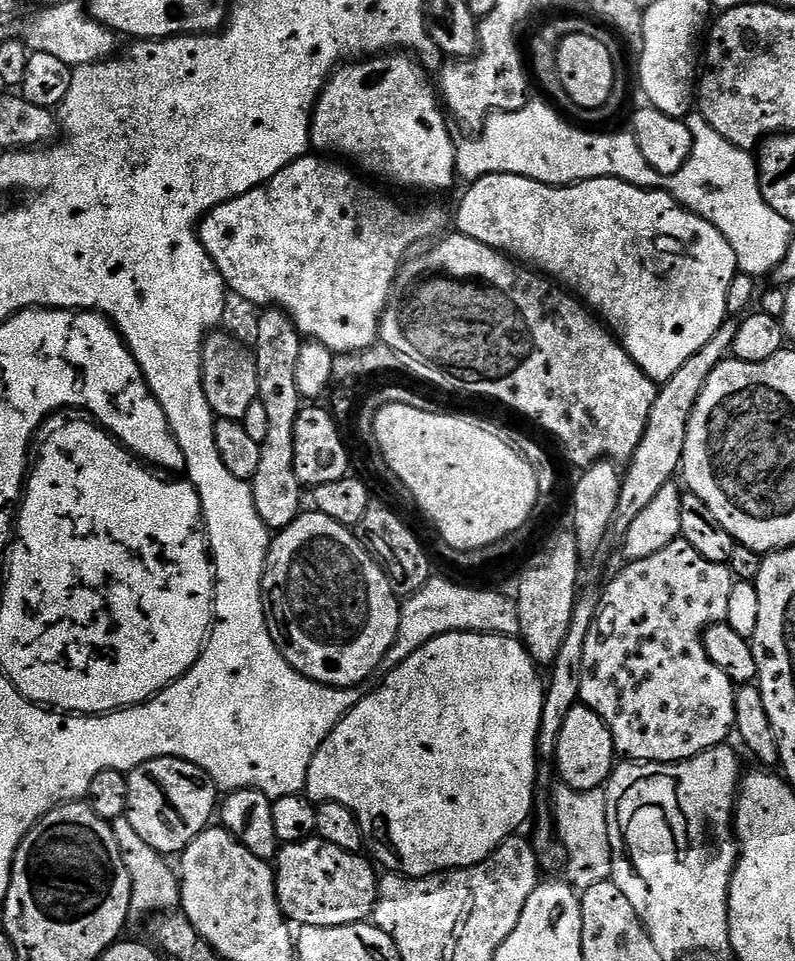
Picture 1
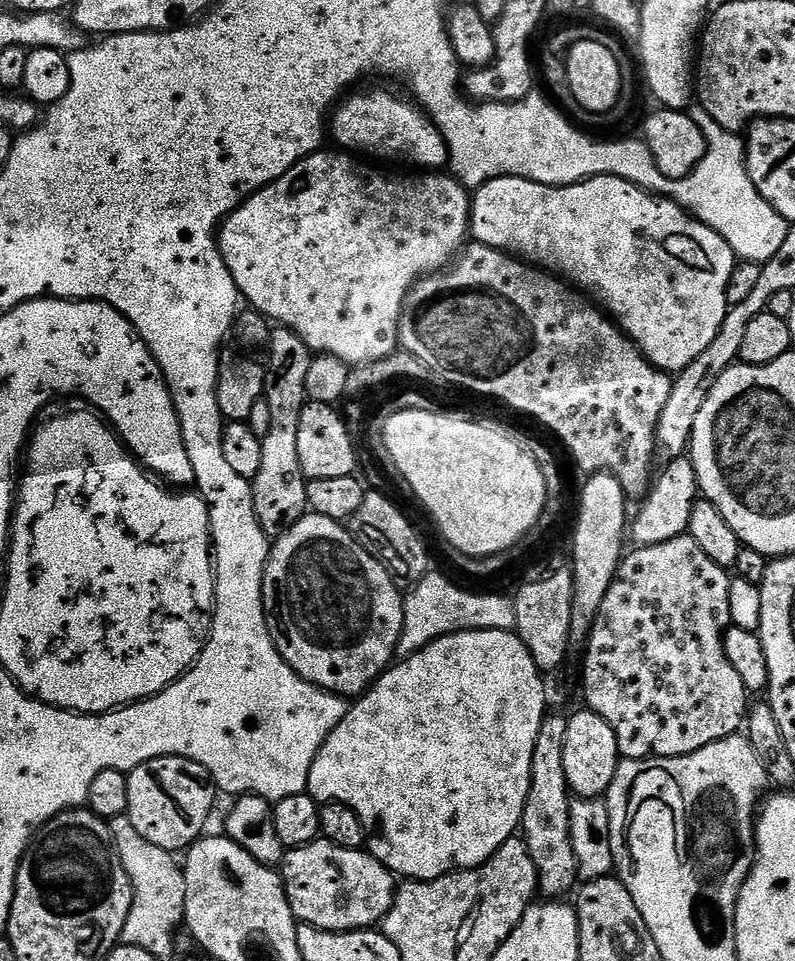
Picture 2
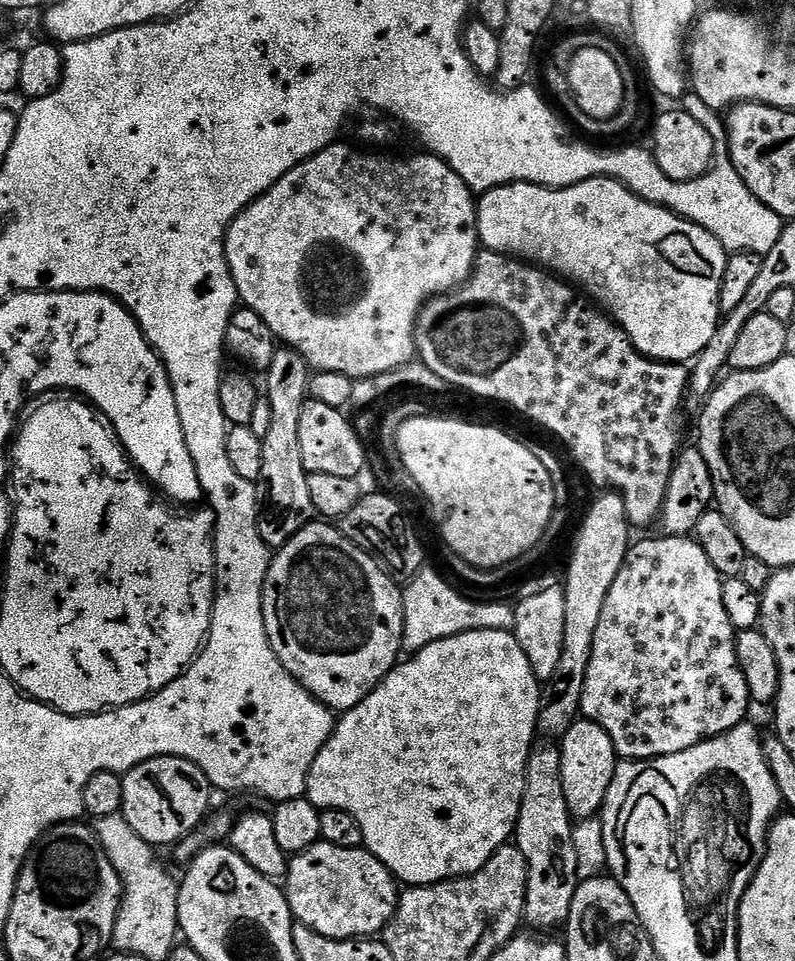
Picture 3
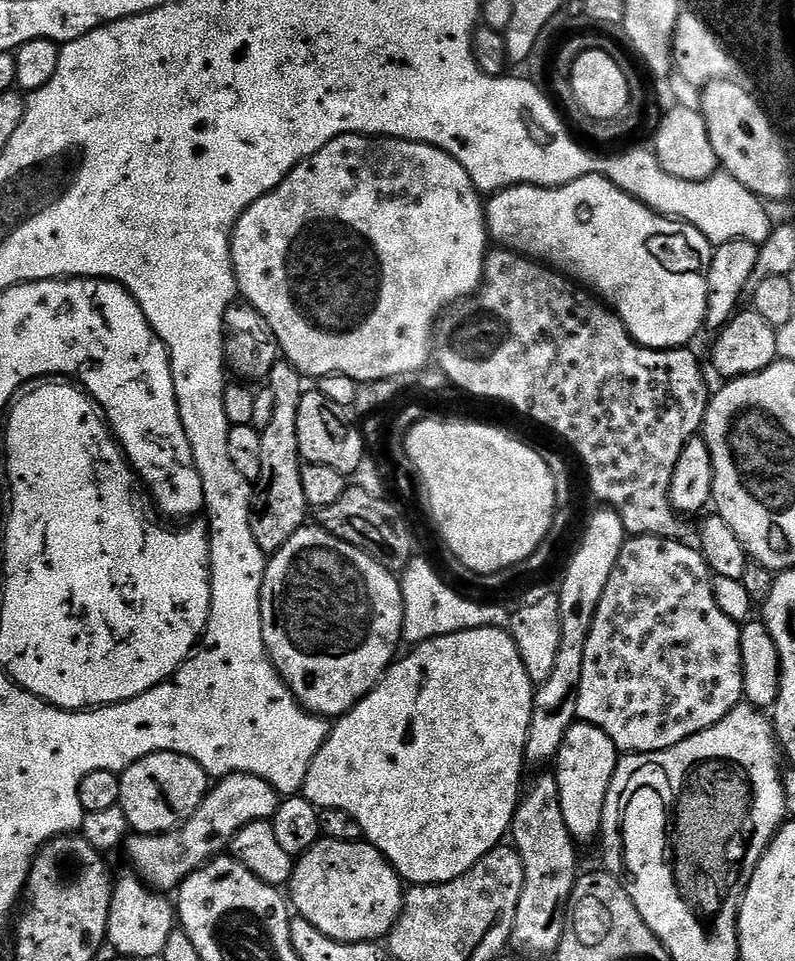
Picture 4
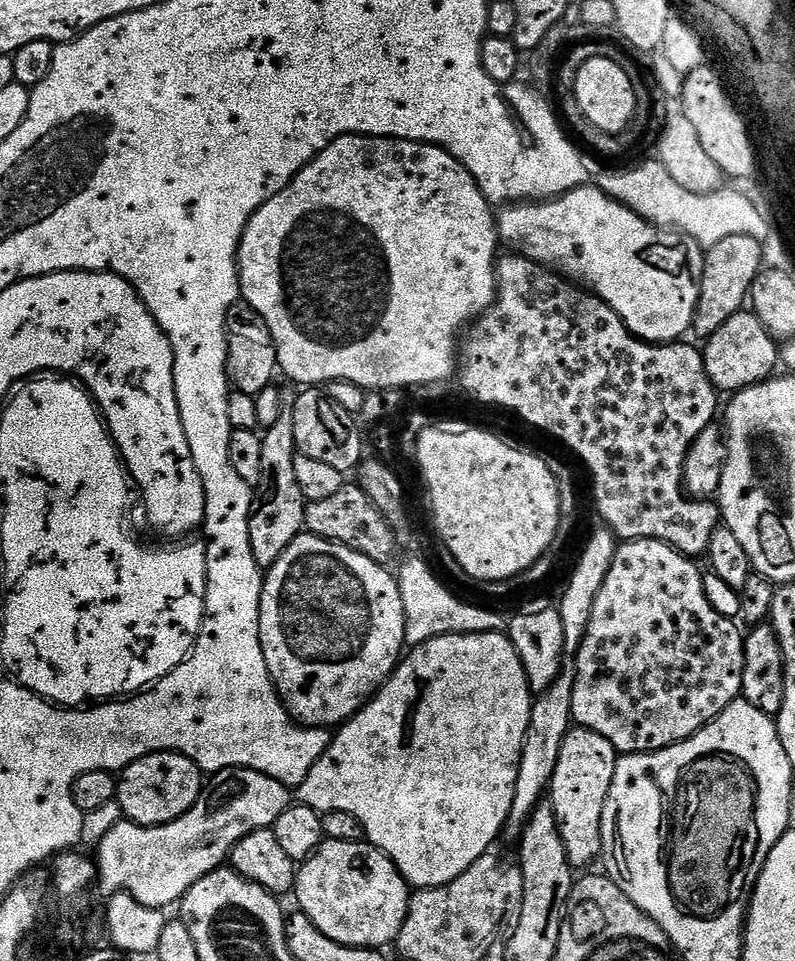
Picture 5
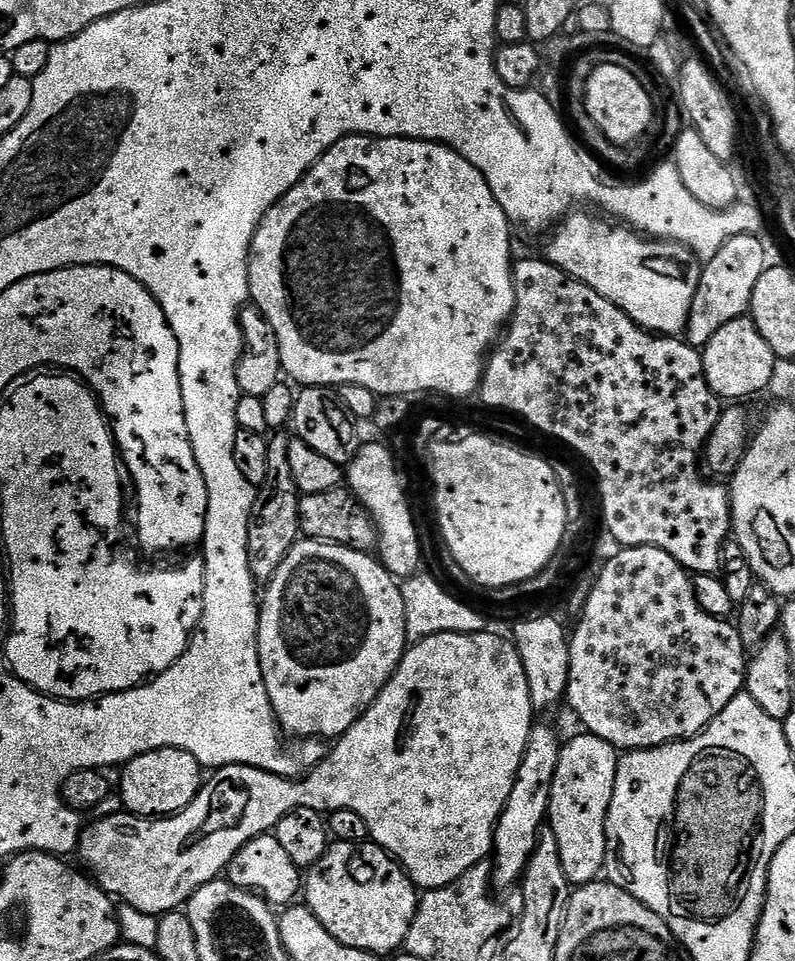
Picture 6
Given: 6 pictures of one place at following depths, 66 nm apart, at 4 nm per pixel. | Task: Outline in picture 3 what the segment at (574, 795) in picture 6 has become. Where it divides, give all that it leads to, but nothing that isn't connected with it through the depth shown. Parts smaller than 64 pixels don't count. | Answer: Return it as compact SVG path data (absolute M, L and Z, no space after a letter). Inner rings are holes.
M577 719L570 725L560 744L562 754L562 790L566 794L568 811L576 818L595 817L603 809L610 782L616 773L618 757L610 734L592 720Z

